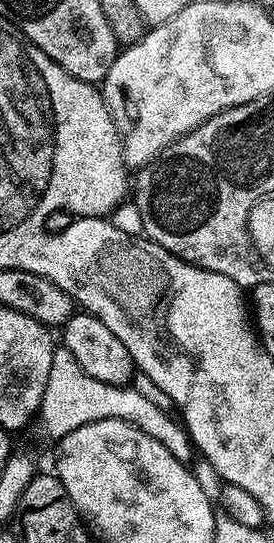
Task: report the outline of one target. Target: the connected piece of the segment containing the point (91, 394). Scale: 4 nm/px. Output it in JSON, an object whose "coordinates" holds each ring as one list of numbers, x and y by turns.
{"coordinates":[[63,346,53,347,50,378,46,382,46,394,42,394,38,420,44,423,44,428,53,438,70,434,70,430,78,430,78,426,86,426,90,422,99,420,124,420,133,424,138,430,150,434,150,438,158,438,170,454,181,458,187,457,189,448,193,447,188,429,169,409,154,406,150,398,138,394,138,390,123,384,107,384,98,382,98,378,90,378,82,366,70,354,70,350]]}

